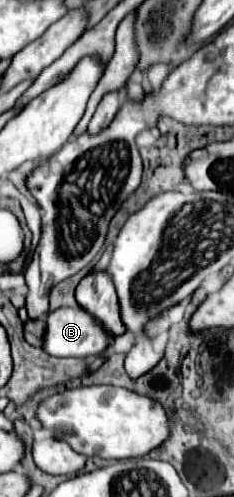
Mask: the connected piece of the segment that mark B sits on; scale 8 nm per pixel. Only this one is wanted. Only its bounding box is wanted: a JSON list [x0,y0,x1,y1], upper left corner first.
[42,308,110,358]

